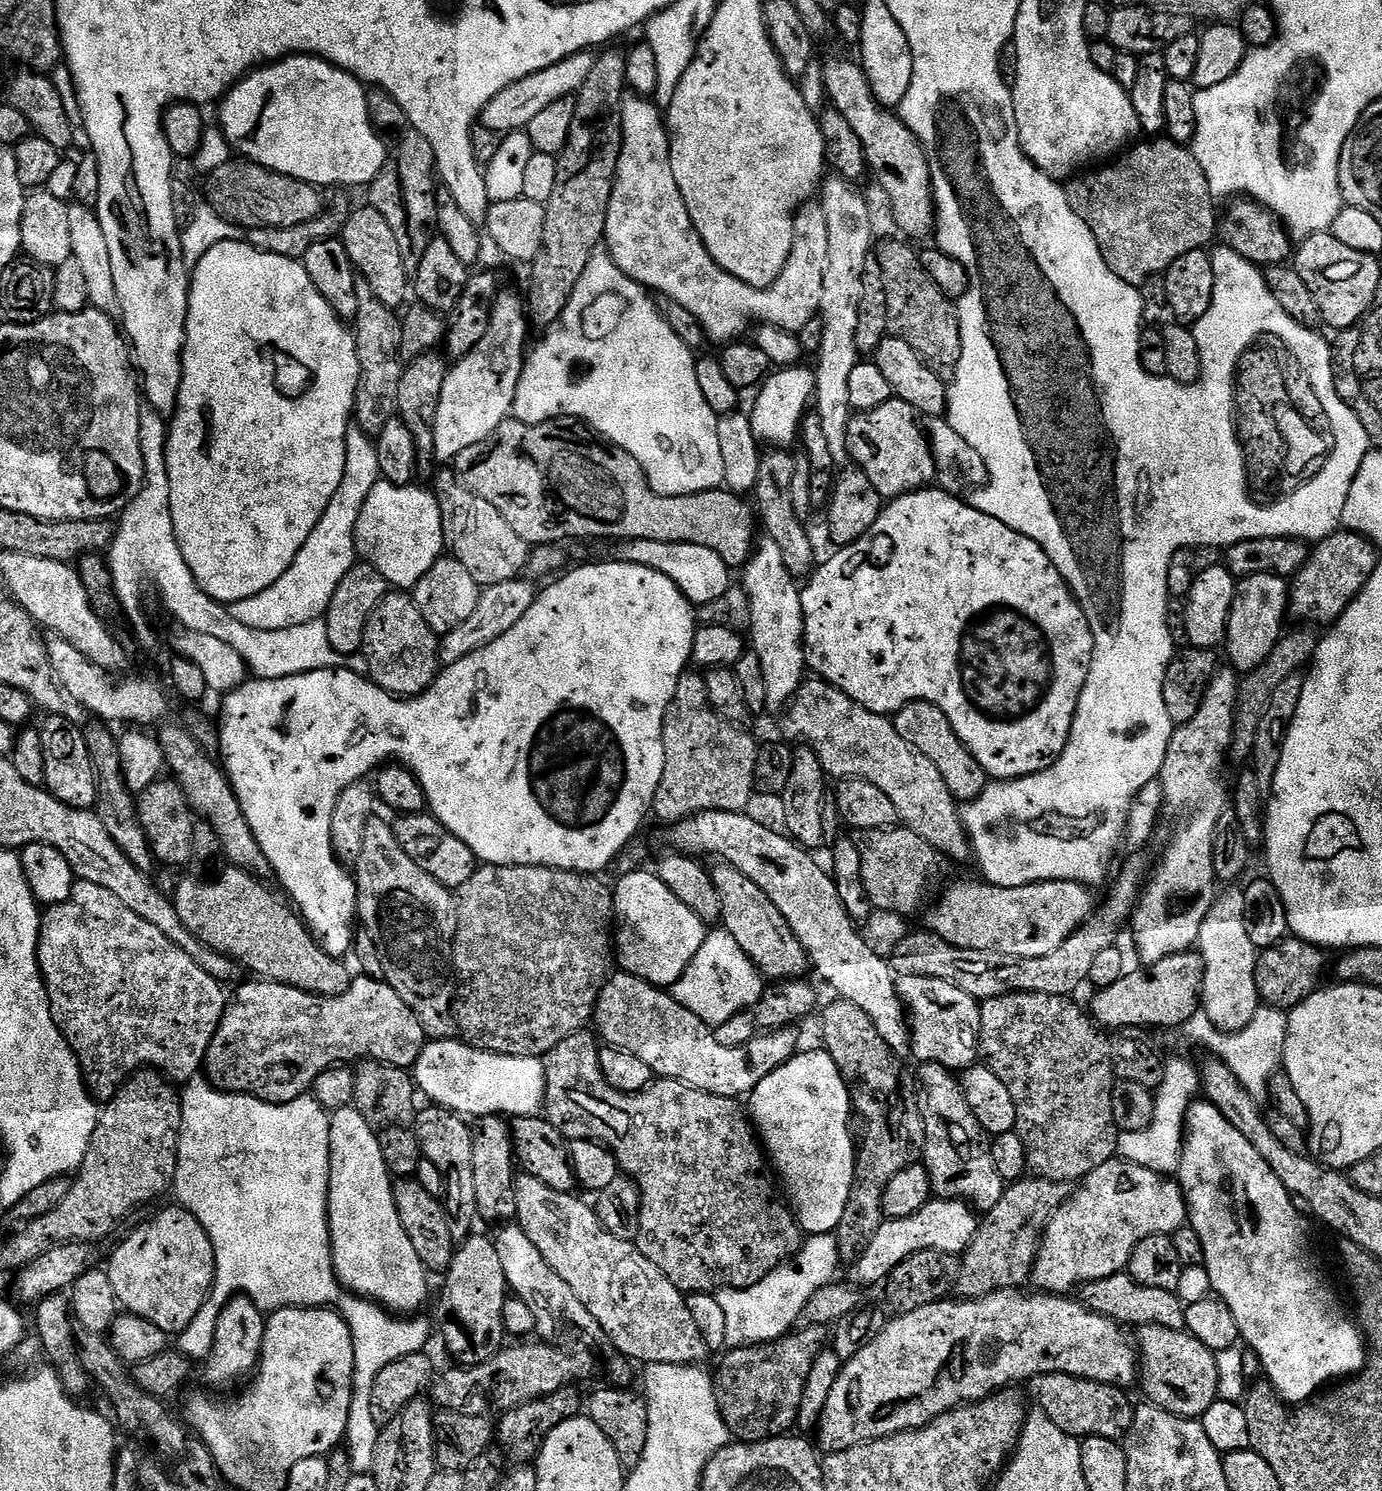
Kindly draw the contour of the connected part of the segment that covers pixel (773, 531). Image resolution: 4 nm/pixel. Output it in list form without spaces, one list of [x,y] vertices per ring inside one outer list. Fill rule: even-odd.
[[[768,450],[760,457],[760,465],[758,466],[757,484],[754,489],[754,508],[758,513],[759,523],[766,531],[767,539],[778,542],[778,550],[782,550],[782,562],[788,567],[793,576],[804,578],[813,571],[814,565],[817,563],[816,552],[812,549],[812,540],[808,537],[805,521],[798,518],[798,514],[794,510],[794,474],[796,473],[796,456],[788,450]]]

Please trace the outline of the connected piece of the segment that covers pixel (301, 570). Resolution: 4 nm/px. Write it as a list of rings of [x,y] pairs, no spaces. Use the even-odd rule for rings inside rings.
[[[349,427],[346,434],[346,470],[334,498],[330,498],[330,506],[326,506],[322,518],[318,518],[318,526],[314,526],[310,538],[306,538],[302,550],[298,550],[290,570],[286,570],[274,586],[266,586],[262,594],[254,594],[230,605],[234,619],[242,622],[242,626],[250,626],[250,630],[287,630],[290,626],[302,626],[302,622],[321,619],[342,578],[357,563],[355,527],[358,516],[371,490],[381,480],[373,437],[358,427]]]

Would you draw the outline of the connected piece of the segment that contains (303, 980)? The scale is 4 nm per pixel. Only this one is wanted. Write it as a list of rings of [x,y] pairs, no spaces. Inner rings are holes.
[[[243,868],[225,869],[209,884],[184,880],[177,886],[174,903],[189,934],[273,984],[285,984],[315,996],[340,996],[352,985],[354,976],[348,973],[345,961],[321,950],[308,925],[264,885],[261,877]]]

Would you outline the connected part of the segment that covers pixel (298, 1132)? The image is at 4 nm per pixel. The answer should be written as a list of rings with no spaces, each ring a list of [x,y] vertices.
[[[200,1074],[193,1076],[191,1080],[183,1085],[180,1092],[180,1109],[182,1110],[182,1122],[180,1123],[180,1141],[178,1142],[178,1154],[176,1155],[174,1196],[176,1192],[177,1198],[180,1199],[177,1200],[179,1207],[184,1208],[190,1214],[194,1214],[194,1218],[198,1218],[198,1222],[202,1222],[202,1226],[214,1246],[216,1273],[214,1274],[212,1289],[208,1292],[208,1301],[202,1306],[202,1310],[198,1310],[194,1322],[190,1322],[190,1326],[186,1331],[179,1333],[179,1352],[193,1362],[199,1362],[199,1360],[200,1362],[207,1361],[210,1350],[214,1346],[214,1330],[216,1329],[218,1314],[222,1310],[222,1306],[226,1306],[226,1302],[230,1302],[235,1296],[241,1294],[252,1299],[260,1307],[260,1311],[265,1314],[277,1312],[280,1308],[327,1308],[331,1306],[340,1313],[340,1316],[346,1322],[354,1342],[354,1366],[356,1369],[352,1375],[352,1401],[350,1402],[350,1418],[348,1419],[348,1435],[346,1437],[348,1466],[356,1474],[371,1473],[372,1463],[374,1462],[374,1450],[378,1446],[381,1430],[381,1425],[374,1422],[374,1414],[370,1410],[370,1393],[374,1386],[374,1378],[378,1378],[378,1374],[382,1370],[386,1370],[386,1366],[390,1366],[390,1362],[398,1362],[398,1358],[406,1358],[406,1354],[425,1351],[429,1347],[427,1345],[428,1335],[431,1334],[432,1328],[426,1321],[416,1320],[420,1318],[401,1318],[399,1315],[389,1312],[388,1309],[380,1307],[374,1301],[366,1300],[362,1296],[357,1296],[347,1291],[344,1285],[341,1284],[340,1279],[336,1277],[336,1271],[332,1265],[332,1243],[328,1233],[328,1179],[330,1178],[329,1113],[316,1100],[315,1096],[311,1094],[299,1096],[298,1099],[291,1100],[285,1104],[268,1104],[264,1100],[259,1100],[257,1096],[245,1096],[239,1092],[221,1092],[220,1089],[213,1088],[210,1081]]]

